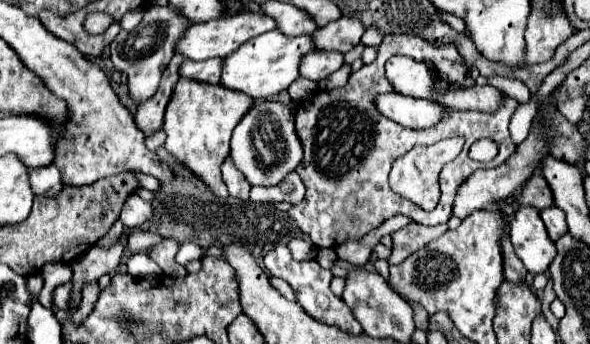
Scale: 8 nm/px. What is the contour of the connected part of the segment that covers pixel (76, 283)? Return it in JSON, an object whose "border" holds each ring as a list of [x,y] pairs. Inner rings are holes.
{"border":[[[123,237],[119,243],[115,243],[109,249],[99,249],[99,247],[91,247],[83,257],[79,257],[79,261],[75,261],[73,267],[73,293],[69,299],[69,307],[79,309],[79,301],[81,301],[81,293],[83,293],[83,285],[85,283],[95,283],[99,281],[99,277],[103,277],[109,271],[115,271],[119,267],[123,255]]]}

